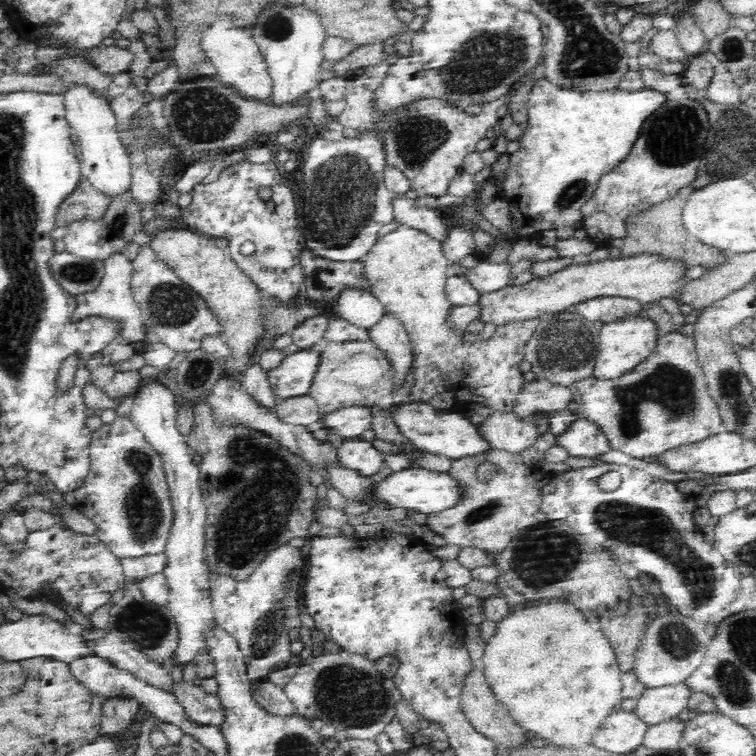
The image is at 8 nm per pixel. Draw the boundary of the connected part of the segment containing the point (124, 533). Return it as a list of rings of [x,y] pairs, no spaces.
[[[118,416],[112,424],[103,423],[98,430],[93,431],[88,452],[91,463],[86,480],[82,486],[64,492],[66,504],[77,508],[94,522],[94,534],[120,559],[164,553],[173,525],[174,511],[162,458],[129,416]]]

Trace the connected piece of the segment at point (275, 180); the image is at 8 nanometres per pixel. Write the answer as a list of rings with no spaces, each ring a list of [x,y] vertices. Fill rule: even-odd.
[[[242,160],[238,164],[222,169],[216,181],[208,184],[199,183],[192,189],[192,202],[182,210],[180,217],[180,226],[190,228],[194,233],[206,235],[210,238],[228,238],[228,252],[230,257],[238,265],[246,276],[252,278],[252,282],[257,284],[257,287],[268,294],[278,298],[282,302],[290,302],[296,298],[296,295],[301,290],[302,280],[304,280],[303,269],[300,268],[300,231],[298,231],[298,216],[296,215],[296,203],[299,201],[299,196],[292,192],[292,188],[288,184],[284,184],[287,176],[284,174],[280,166],[275,162],[264,164],[252,164]],[[262,188],[270,188],[272,197],[265,202],[258,196]],[[244,242],[254,242],[256,246],[253,253],[244,255],[240,253],[240,246]]]

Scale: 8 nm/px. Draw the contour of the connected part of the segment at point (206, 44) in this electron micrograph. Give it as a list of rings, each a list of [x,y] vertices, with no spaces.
[[[214,24],[202,34],[202,48],[204,48],[206,56],[210,58],[210,62],[214,64],[214,68],[216,68],[216,72],[220,76],[220,81],[225,85],[248,99],[270,100],[272,79],[268,74],[268,65],[266,65],[264,57],[260,54],[250,30],[222,28],[222,24]]]

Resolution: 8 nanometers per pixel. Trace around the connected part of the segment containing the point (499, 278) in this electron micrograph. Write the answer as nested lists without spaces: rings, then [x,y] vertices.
[[[481,257],[479,263],[467,271],[465,277],[481,294],[491,293],[511,283],[511,267],[507,262],[494,264]]]

